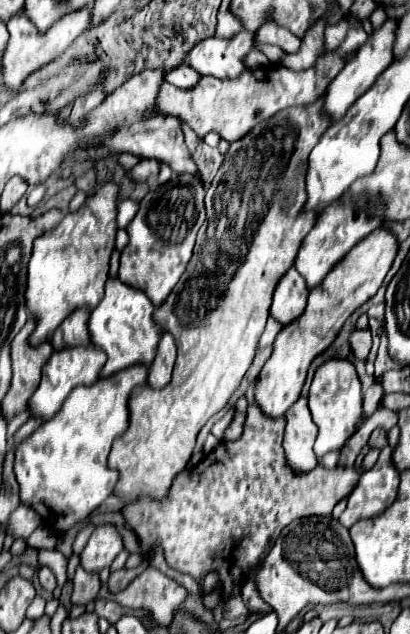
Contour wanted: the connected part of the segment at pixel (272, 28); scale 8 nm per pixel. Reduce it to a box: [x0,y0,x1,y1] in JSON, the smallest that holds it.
[257,19,301,53]

